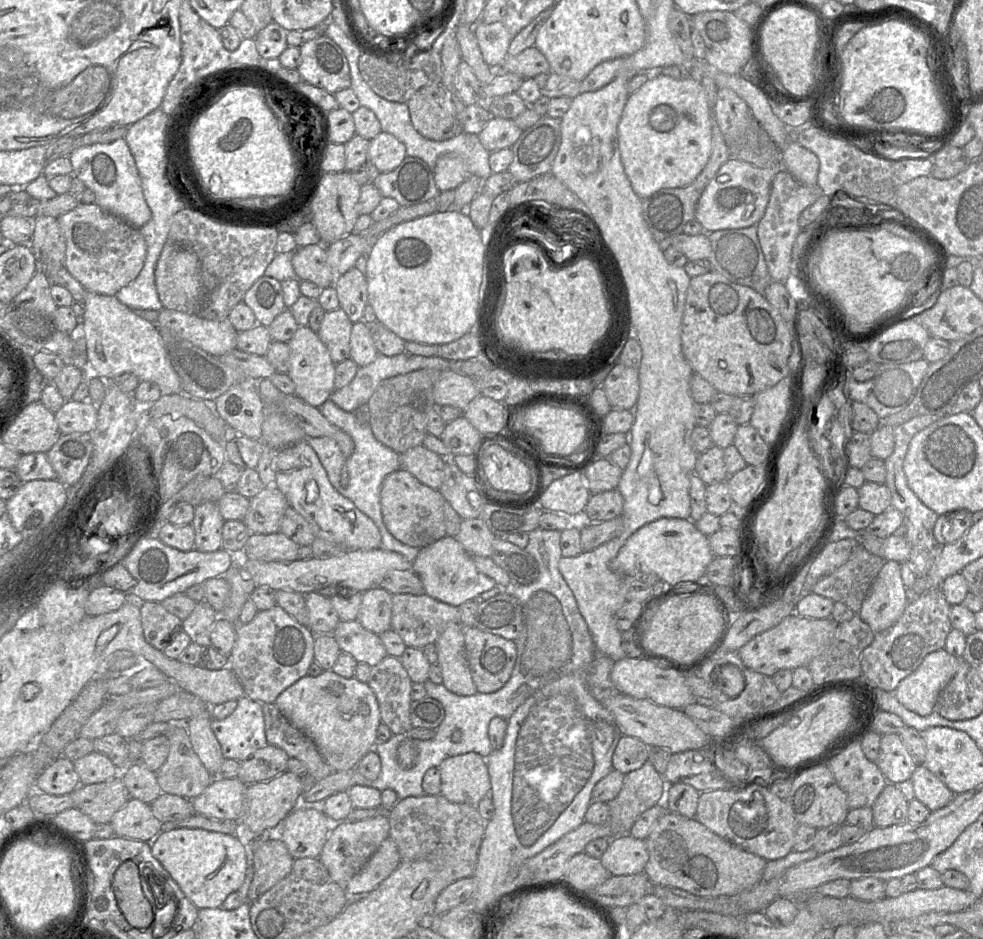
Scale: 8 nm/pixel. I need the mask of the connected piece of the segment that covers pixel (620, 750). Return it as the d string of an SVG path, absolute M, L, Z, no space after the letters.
M622 735L612 755L615 770L628 774L648 760L649 746L636 737Z

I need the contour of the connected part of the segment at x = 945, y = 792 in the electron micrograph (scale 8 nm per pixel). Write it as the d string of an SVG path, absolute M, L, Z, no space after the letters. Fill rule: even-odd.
M917 765L911 781L915 798L923 803L930 812L945 807L956 795L924 765Z

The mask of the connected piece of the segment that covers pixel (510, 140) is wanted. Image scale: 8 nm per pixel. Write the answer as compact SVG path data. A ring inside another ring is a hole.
M491 116L485 128L478 134L478 138L486 150L493 152L511 148L522 132L513 119Z

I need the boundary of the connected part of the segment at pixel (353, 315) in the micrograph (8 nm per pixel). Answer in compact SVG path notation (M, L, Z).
M356 267L337 276L334 282L340 308L345 311L352 323L363 320L363 313L368 304L366 276Z

